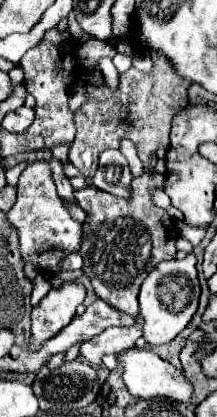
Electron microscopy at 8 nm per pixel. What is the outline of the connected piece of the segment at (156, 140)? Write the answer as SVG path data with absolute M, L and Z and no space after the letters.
M151 51L151 61L155 65L155 69L151 73L137 71L133 67L125 73L119 73L117 91L111 91L107 85L93 85L93 83L85 85L87 101L75 111L77 135L75 135L75 141L71 143L71 149L69 149L69 161L79 169L79 173L83 177L93 177L95 171L97 171L99 153L105 151L105 149L119 149L121 141L125 138L135 143L137 155L145 165L149 163L151 155L157 149L167 149L169 147L171 119L187 107L187 81L183 81L181 77L177 79L177 75L173 71L173 65L159 51Z

